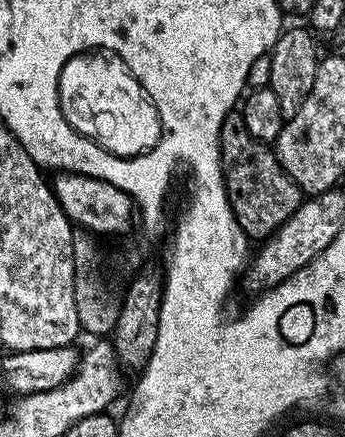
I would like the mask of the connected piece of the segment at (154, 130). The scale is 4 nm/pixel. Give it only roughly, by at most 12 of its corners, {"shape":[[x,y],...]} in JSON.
{"shape":[[115,49],[58,76],[68,127],[124,163],[165,140],[162,108]]}

